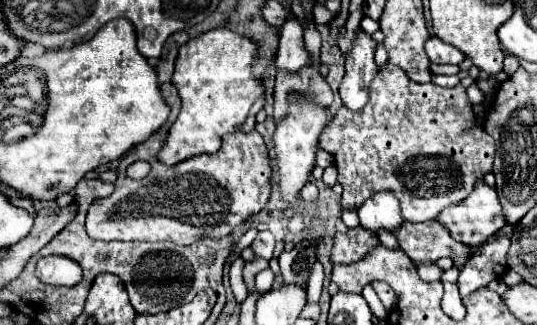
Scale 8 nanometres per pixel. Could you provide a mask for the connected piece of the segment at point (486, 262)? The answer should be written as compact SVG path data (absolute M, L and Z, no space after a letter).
M503 235L497 241L489 241L481 245L473 259L469 259L459 273L459 291L461 295L469 295L481 287L485 287L493 279L501 279L507 271L507 251L509 237Z

